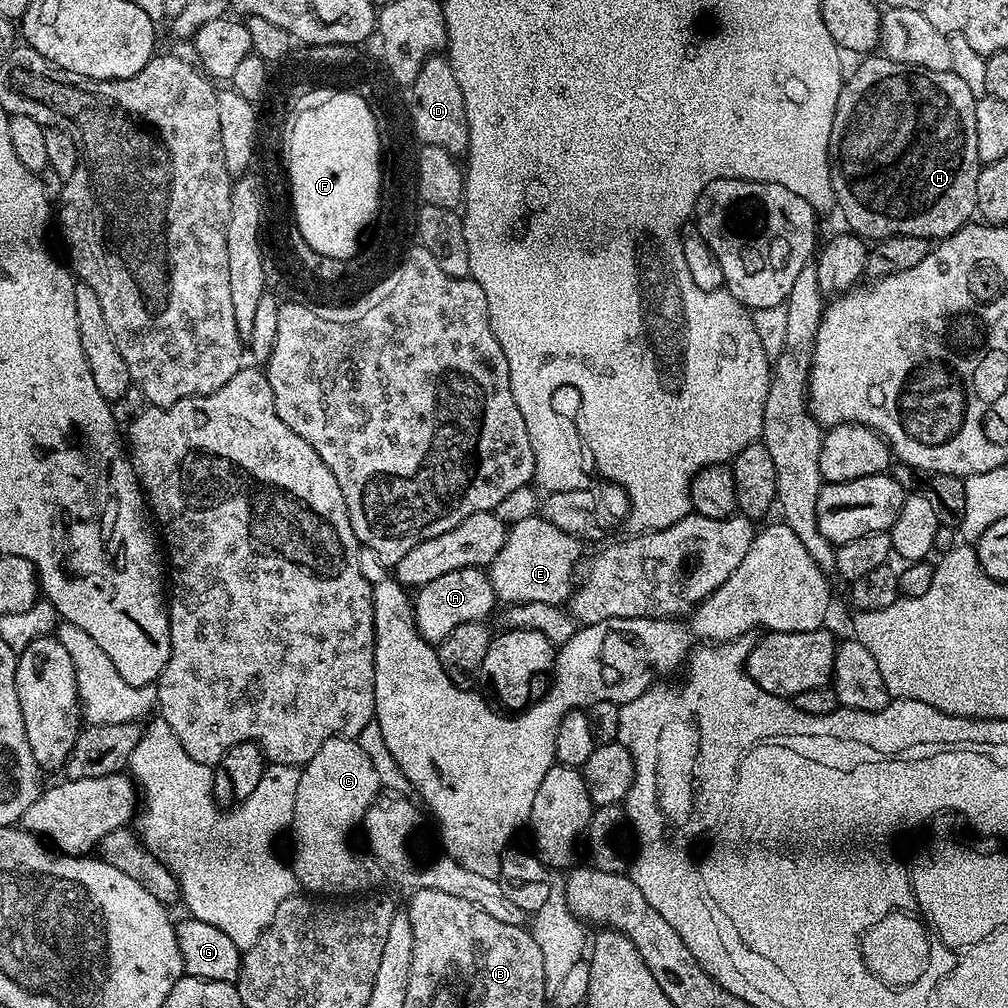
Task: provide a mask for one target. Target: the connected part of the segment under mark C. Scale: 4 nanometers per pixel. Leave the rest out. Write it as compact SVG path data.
M335 736L326 742L322 742L322 746L318 750L318 754L314 754L314 758L310 758L308 764L300 768L300 781L298 782L298 794L294 798L294 814L292 815L292 826L290 829L290 837L292 836L292 856L290 855L290 867L296 876L296 883L305 893L319 894L324 898L336 898L339 892L356 892L352 894L360 894L363 888L372 888L378 879L378 869L375 858L367 851L352 848L352 831L359 829L364 822L364 815L367 810L377 800L378 793L381 791L378 782L378 773L374 770L374 765L370 762L370 758L366 758L366 754L362 750L362 746L355 740L346 736Z

